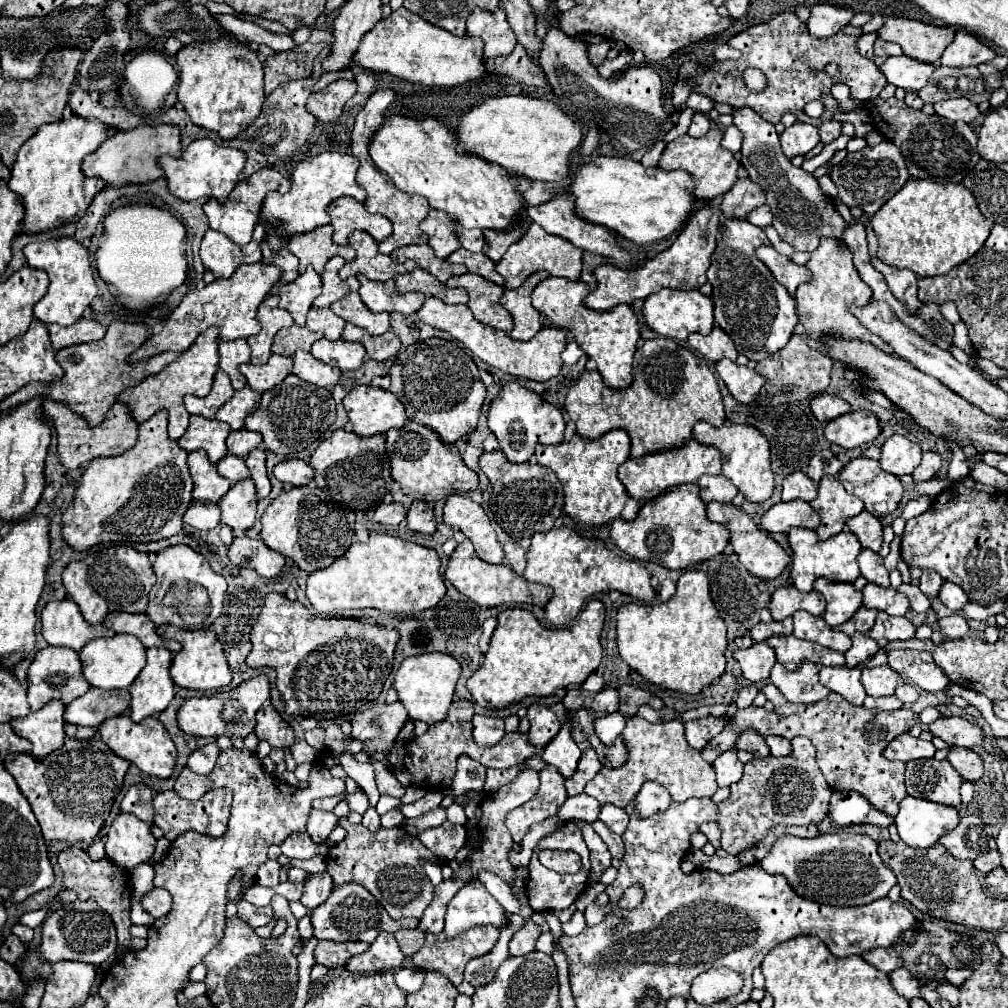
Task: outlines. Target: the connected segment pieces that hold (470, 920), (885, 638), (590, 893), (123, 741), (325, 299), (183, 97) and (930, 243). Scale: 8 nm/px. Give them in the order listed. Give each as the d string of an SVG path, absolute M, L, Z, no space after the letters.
M473 880L449 902L443 932L447 938L455 938L477 922L495 922L501 928L505 924L505 910L479 880Z
M879 612L873 628L869 630L869 636L883 648L891 640L909 640L909 638L913 638L915 636L915 626L905 616L891 616L891 614Z
M596 883L593 886L589 886L575 901L574 905L577 910L584 912L587 906L592 903L599 894L604 892L606 885L603 883Z
M121 714L115 718L109 718L107 722L103 722L99 726L99 738L121 758L133 762L139 770L151 774L151 776L159 776L159 778L169 778L173 774L173 766L175 766L175 744L171 742L165 726L161 720L157 718L147 718L145 722L137 724L133 722L129 716Z
M333 256L327 264L325 264L325 270L321 274L321 280L323 280L323 292L321 296L313 302L313 306L317 308L323 308L323 306L331 306L333 302L337 302L339 298L347 296L349 292L357 292L359 290L359 280L357 278L347 278L347 280L341 280L339 278L339 268L345 264L345 260L341 260L339 256Z
M221 36L219 40L213 42L193 42L189 46L183 46L177 56L177 66L179 66L179 86L177 86L177 98L183 102L185 112L191 116L193 124L203 126L207 130L219 132L221 138L235 138L239 132L257 118L261 112L263 104L263 64L257 60L257 52L251 50L247 44L229 40Z
M915 178L907 180L871 218L879 240L877 258L895 268L909 268L917 276L947 274L969 260L985 244L993 225L983 218L973 194L963 184L939 184Z

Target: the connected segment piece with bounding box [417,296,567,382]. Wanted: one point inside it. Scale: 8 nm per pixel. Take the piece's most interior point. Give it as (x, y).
(539, 359)

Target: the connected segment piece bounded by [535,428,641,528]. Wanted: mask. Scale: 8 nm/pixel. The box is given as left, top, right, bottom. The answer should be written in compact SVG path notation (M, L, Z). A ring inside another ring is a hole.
M609 430L597 440L583 438L575 434L569 442L559 444L541 444L535 448L535 460L541 466L551 468L565 490L565 512L583 528L603 526L615 518L627 521L635 519L641 505L631 498L617 476L621 462L629 458L629 434L625 430Z

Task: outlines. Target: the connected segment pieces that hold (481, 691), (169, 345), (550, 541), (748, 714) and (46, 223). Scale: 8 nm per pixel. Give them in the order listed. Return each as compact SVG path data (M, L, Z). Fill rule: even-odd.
M589 600L577 624L567 630L541 626L531 610L507 608L497 616L497 628L491 636L485 660L467 680L467 690L479 706L505 708L507 704L521 702L525 696L551 696L557 688L583 684L603 658L599 642L603 622L605 606L599 600Z
M245 264L235 270L231 278L217 278L205 288L193 288L187 292L183 302L171 312L171 316L165 322L165 328L161 334L151 336L139 350L135 350L129 360L139 362L143 358L167 352L167 350L187 350L193 340L205 332L209 326L221 326L223 340L235 340L235 338L249 338L253 334L259 334L261 324L257 322L257 306L259 302L269 294L269 290L281 280L283 270L273 264Z
M569 526L533 534L531 546L527 550L527 568L523 578L553 588L553 596L545 604L545 616L555 626L563 626L569 620L573 620L581 612L583 602L595 592L619 590L647 604L651 604L651 600L655 598L655 590L651 586L651 574L641 562L629 562L619 554L615 554L613 550L609 550L603 540L593 536L583 536Z
M831 692L827 698L819 700L817 704L807 704L803 714L797 716L779 716L775 712L767 712L761 706L747 706L737 710L733 716L733 726L727 726L721 734L717 734L703 750L701 756L711 764L719 754L735 746L737 734L745 728L755 728L759 734L775 734L783 738L805 736L817 748L817 764L831 786L831 790L855 790L865 796L877 810L895 816L899 810L899 802L907 796L903 774L903 762L891 762L883 756L887 744L903 732L909 732L915 726L915 712L911 708L899 708L895 712L871 710L865 706L855 706L841 698L839 694Z
M71 116L69 120L43 124L37 134L33 134L33 138L29 138L21 146L11 168L9 188L23 196L23 232L37 234L43 230L51 230L85 214L105 182L101 182L101 178L85 176L81 164L87 154L95 152L107 140L107 130L109 126L101 124L99 120Z

